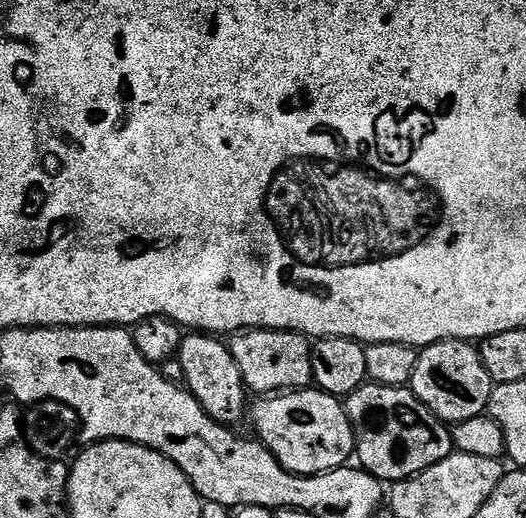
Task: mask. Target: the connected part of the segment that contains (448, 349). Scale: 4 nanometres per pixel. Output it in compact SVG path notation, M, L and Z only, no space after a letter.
M444 340L420 349L411 391L419 402L423 402L423 406L427 406L427 410L431 410L431 414L441 419L442 424L452 426L459 422L467 422L467 418L486 415L494 387L491 374L487 374L487 368L481 361L480 351L470 341Z

